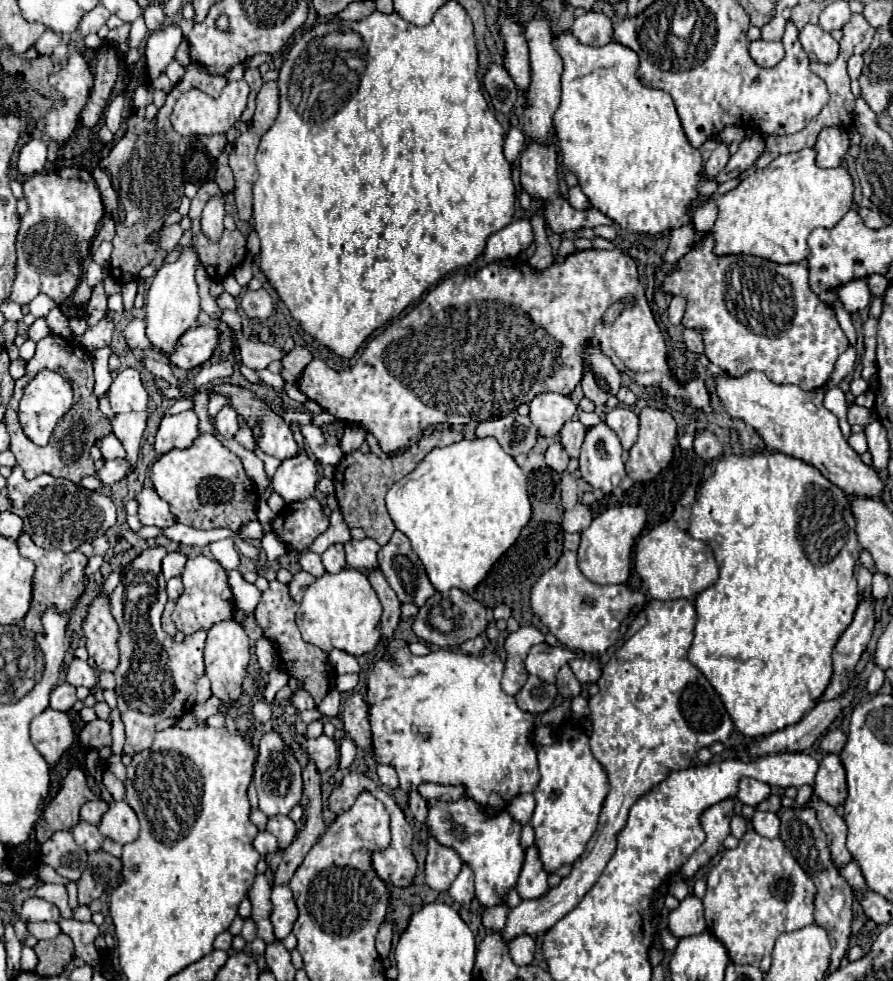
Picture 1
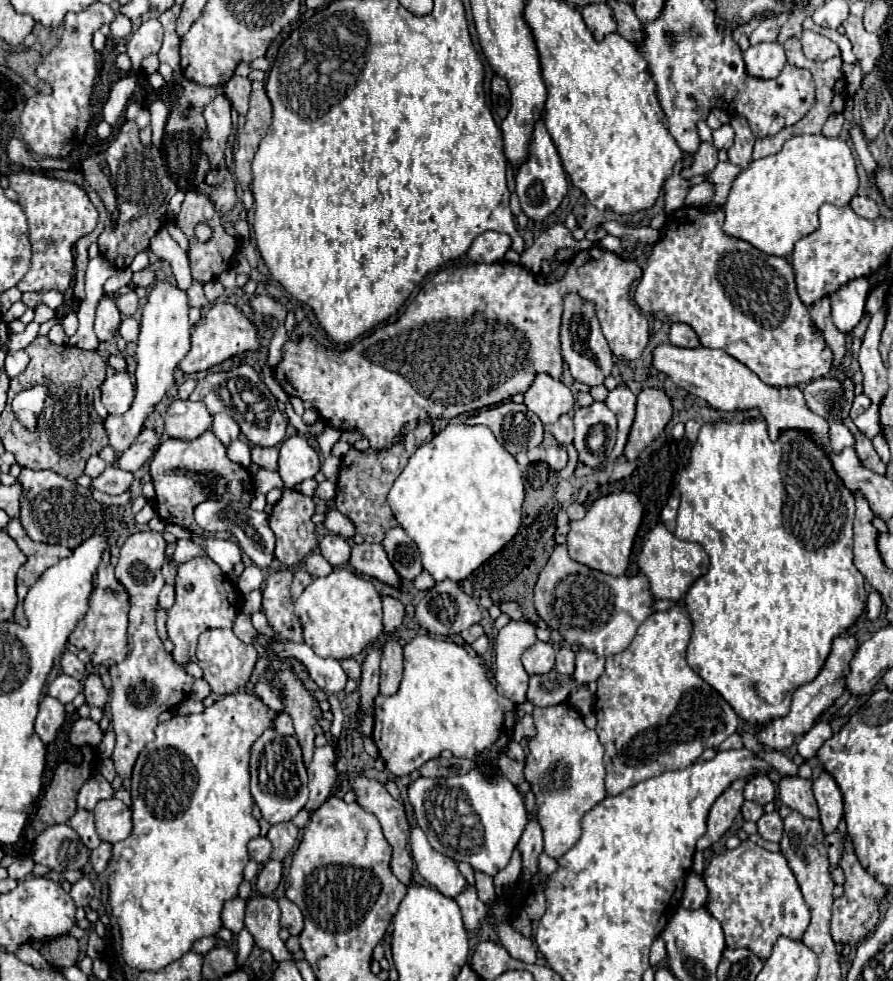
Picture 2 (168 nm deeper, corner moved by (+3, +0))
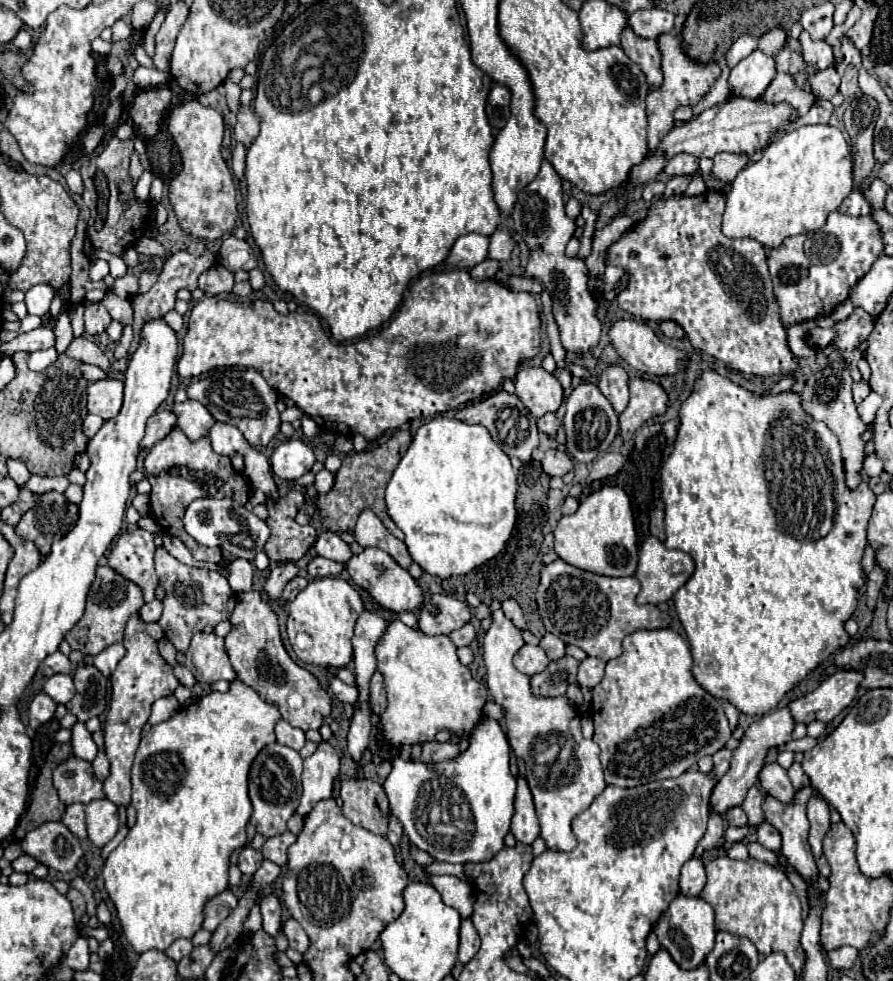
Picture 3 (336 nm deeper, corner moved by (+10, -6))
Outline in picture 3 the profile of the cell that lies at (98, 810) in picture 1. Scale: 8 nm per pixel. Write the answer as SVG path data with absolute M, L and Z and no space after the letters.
M70 756L70 758L62 760L54 768L52 780L54 780L54 788L64 804L74 804L74 802L88 804L88 802L104 796L102 782L98 778L94 778L92 764L78 756Z

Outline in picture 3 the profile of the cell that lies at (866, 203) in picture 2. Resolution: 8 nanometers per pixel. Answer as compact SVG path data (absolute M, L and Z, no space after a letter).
M854 190L844 198L844 202L840 204L838 212L848 214L848 216L864 216L864 214L870 214L870 204L866 202L862 192Z

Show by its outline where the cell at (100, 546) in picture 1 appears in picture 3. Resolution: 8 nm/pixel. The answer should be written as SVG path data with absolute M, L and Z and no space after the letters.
M98 566L96 580L94 580L94 584L88 592L88 602L86 602L84 616L76 622L76 626L70 632L66 632L64 640L70 644L72 650L80 650L82 654L96 656L98 652L102 652L110 644L122 640L124 626L126 626L128 618L132 614L136 614L142 604L144 604L142 588L138 584L130 582L128 578L118 574L110 566Z

